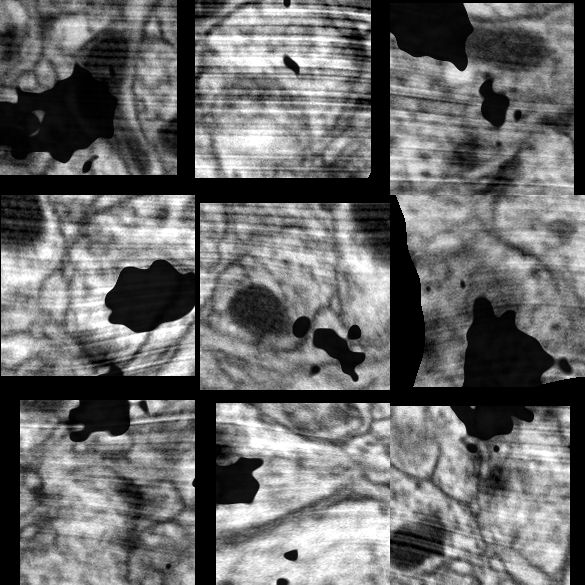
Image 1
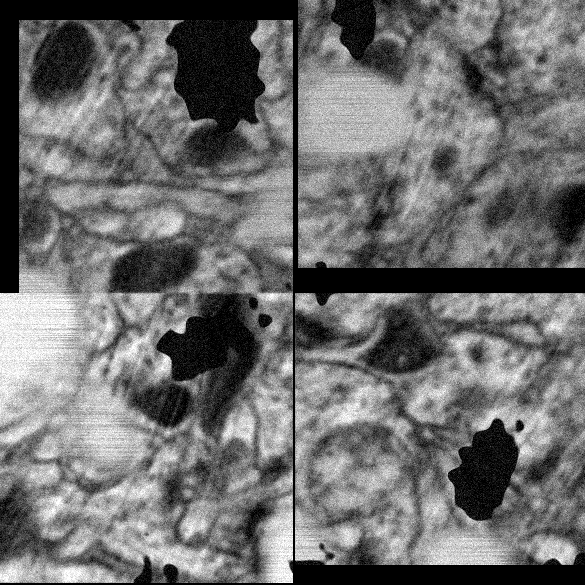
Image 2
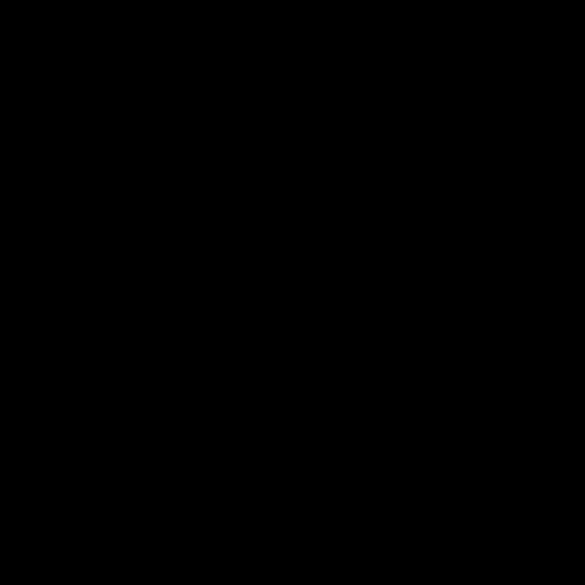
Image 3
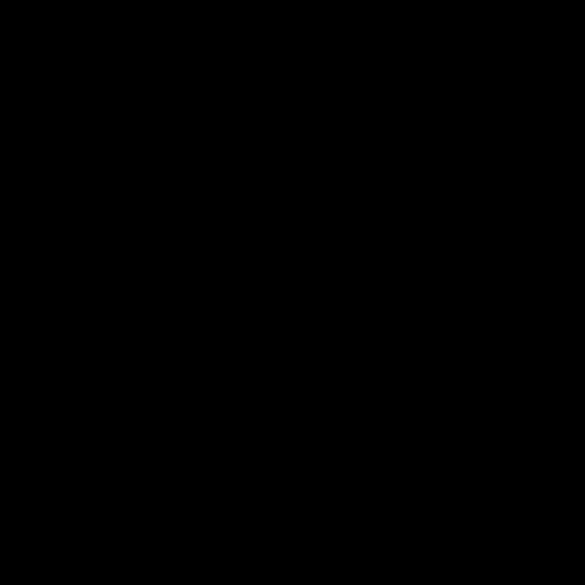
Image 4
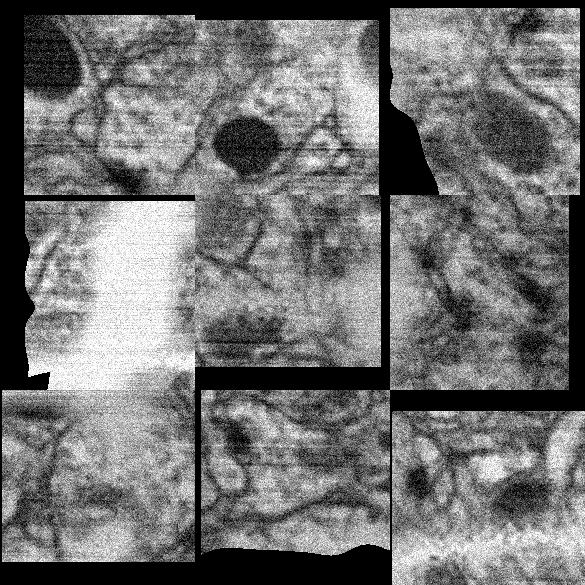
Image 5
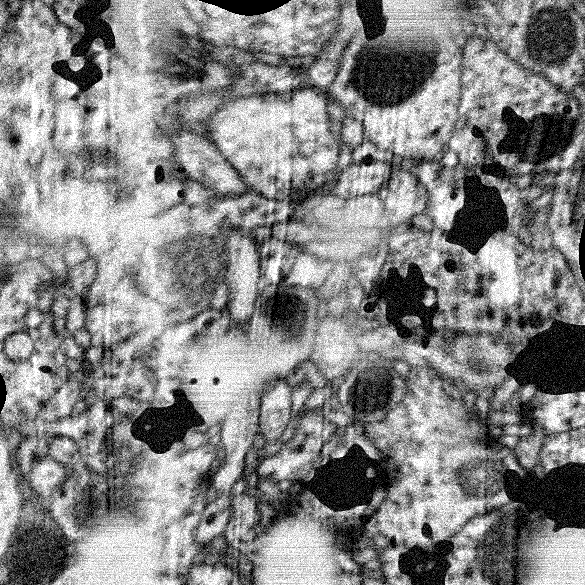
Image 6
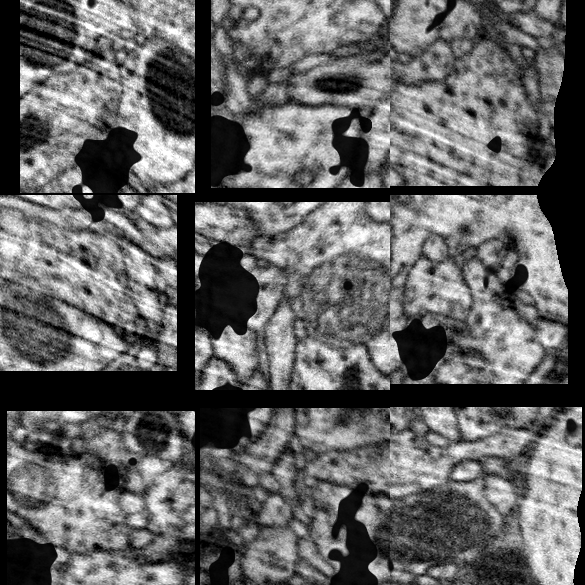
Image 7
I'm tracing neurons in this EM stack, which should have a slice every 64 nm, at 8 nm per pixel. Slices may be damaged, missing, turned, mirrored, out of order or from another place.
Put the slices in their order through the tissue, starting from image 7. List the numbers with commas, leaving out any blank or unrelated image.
7, 6, 5, 1, 2

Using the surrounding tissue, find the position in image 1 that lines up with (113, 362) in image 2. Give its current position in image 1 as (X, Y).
(448, 511)

